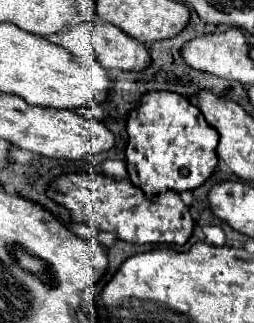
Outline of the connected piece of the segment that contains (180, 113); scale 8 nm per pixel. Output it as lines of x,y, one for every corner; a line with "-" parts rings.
151,90
145,92
137,106
127,114
127,148
125,148
125,158
127,158
127,172
129,172
129,180
141,188
147,196
155,196
163,190
175,190
175,192
183,192
183,190
193,190
197,186
201,186
211,172
217,166
217,142
219,142
219,134
215,132
215,128
211,128
201,110
187,100
181,94
175,92
163,92
163,90

